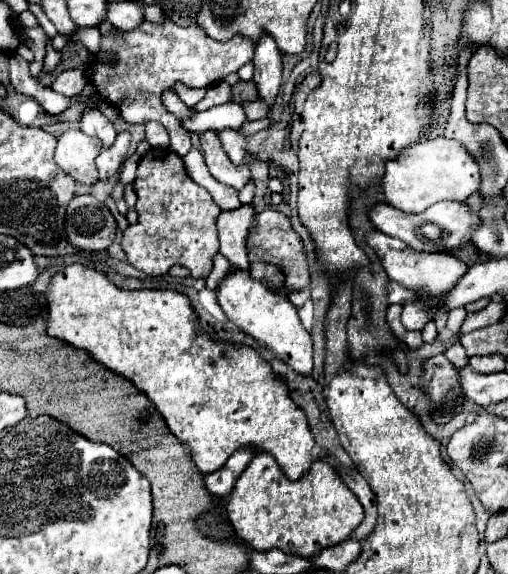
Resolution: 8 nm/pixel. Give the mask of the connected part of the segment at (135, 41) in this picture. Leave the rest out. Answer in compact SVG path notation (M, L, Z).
M172 20L164 24L144 22L134 32L120 32L122 36L102 36L102 50L110 54L118 52L116 66L108 66L98 60L94 62L92 84L98 94L116 106L128 124L146 124L150 120L162 122L170 132L170 148L178 156L186 156L190 150L190 136L178 124L178 118L162 106L164 88L172 88L178 80L192 88L210 86L222 82L228 74L238 72L238 68L252 60L254 44L242 36L234 36L230 42L216 42L204 34L200 26L180 28Z

